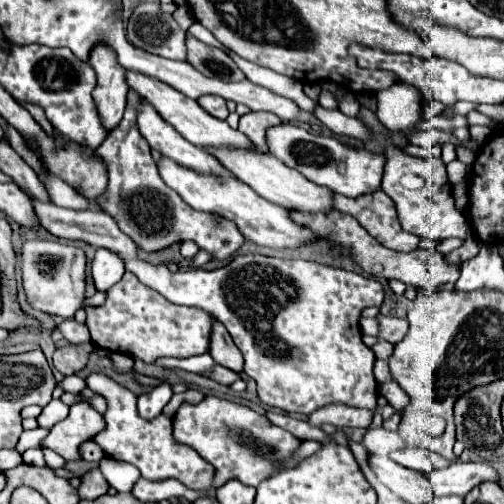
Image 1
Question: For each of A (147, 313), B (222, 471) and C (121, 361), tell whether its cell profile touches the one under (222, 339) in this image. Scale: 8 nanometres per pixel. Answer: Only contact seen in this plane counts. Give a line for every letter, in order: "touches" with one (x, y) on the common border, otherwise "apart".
A: touches (209, 336)
B: apart
C: apart

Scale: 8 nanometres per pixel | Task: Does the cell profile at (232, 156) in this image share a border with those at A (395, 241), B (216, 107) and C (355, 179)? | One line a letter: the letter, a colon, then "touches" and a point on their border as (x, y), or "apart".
A: touches (333, 202)
B: apart
C: touches (302, 174)

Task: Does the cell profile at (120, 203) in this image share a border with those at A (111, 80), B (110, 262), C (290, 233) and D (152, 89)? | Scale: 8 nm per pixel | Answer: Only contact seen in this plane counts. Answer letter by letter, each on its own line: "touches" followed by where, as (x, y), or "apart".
A: touches (123, 112)
B: apart
C: touches (195, 208)
D: touches (136, 93)

